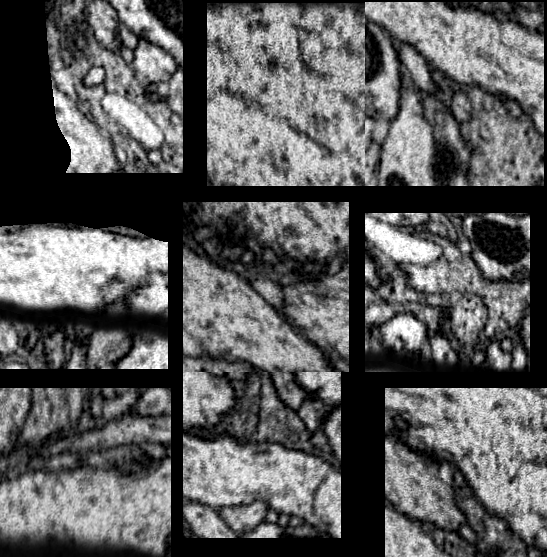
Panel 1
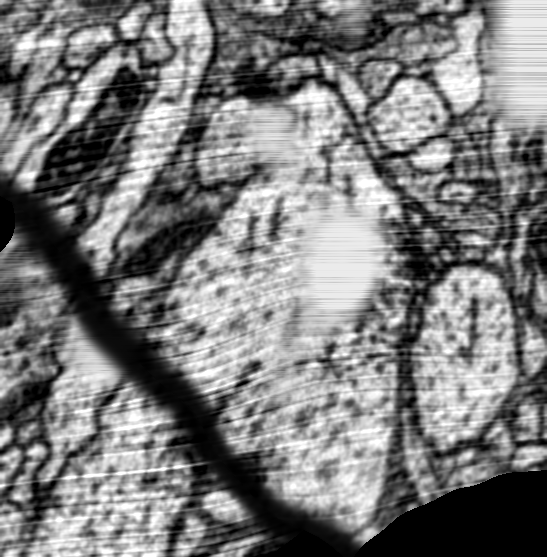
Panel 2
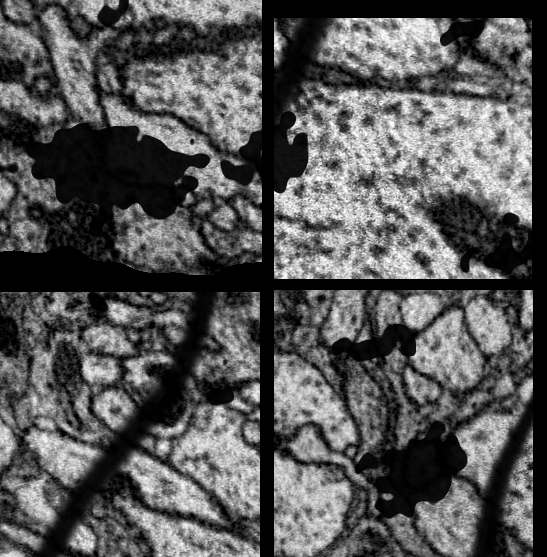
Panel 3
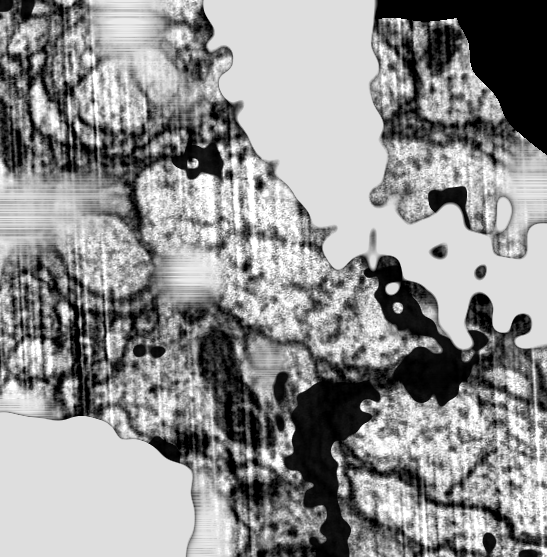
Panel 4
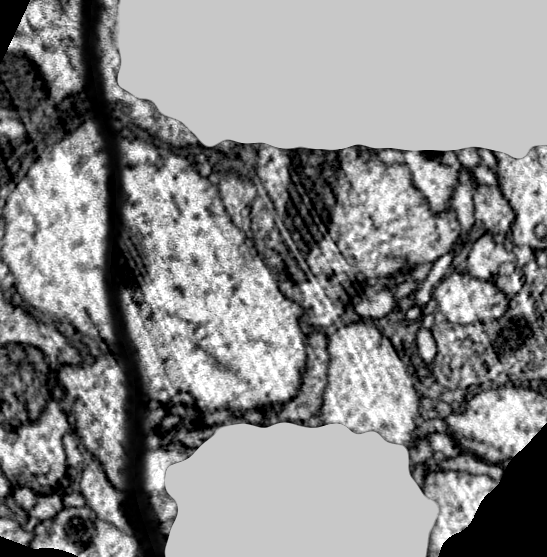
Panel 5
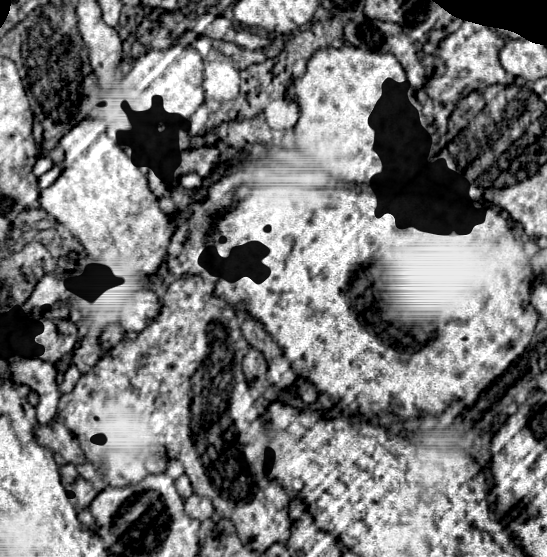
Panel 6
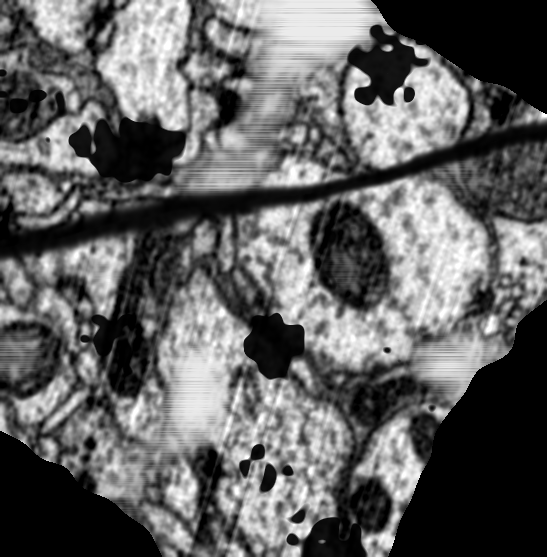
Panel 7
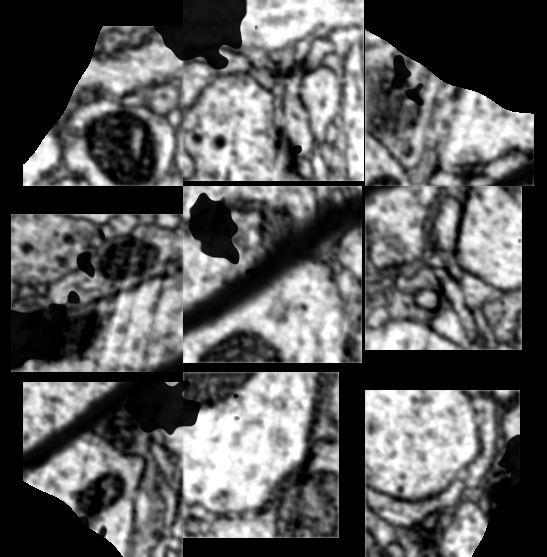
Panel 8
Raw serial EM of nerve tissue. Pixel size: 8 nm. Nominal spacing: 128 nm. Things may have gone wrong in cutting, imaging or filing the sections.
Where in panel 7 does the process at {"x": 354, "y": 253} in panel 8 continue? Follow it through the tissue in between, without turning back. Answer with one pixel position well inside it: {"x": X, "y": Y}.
{"x": 230, "y": 137}

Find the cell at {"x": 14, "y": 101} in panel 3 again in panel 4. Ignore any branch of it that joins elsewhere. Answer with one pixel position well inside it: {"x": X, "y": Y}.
{"x": 190, "y": 380}

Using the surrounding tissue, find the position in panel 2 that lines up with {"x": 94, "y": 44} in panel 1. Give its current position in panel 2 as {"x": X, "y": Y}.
{"x": 78, "y": 25}

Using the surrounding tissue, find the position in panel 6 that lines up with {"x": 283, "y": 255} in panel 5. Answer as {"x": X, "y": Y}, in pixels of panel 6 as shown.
{"x": 227, "y": 345}

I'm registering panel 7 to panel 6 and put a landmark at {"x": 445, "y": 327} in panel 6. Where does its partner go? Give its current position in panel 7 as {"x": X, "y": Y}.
{"x": 388, "y": 315}

